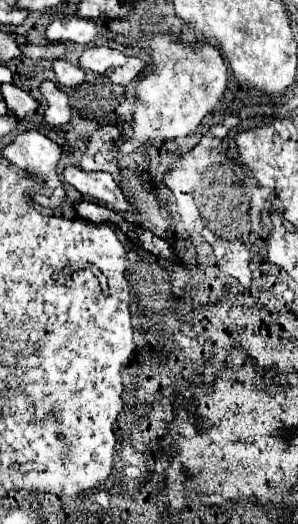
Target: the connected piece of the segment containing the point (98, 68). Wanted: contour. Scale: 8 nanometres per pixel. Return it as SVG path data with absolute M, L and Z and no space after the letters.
M88 47L80 55L80 67L94 73L106 73L110 67L120 67L126 63L126 55L110 47Z

